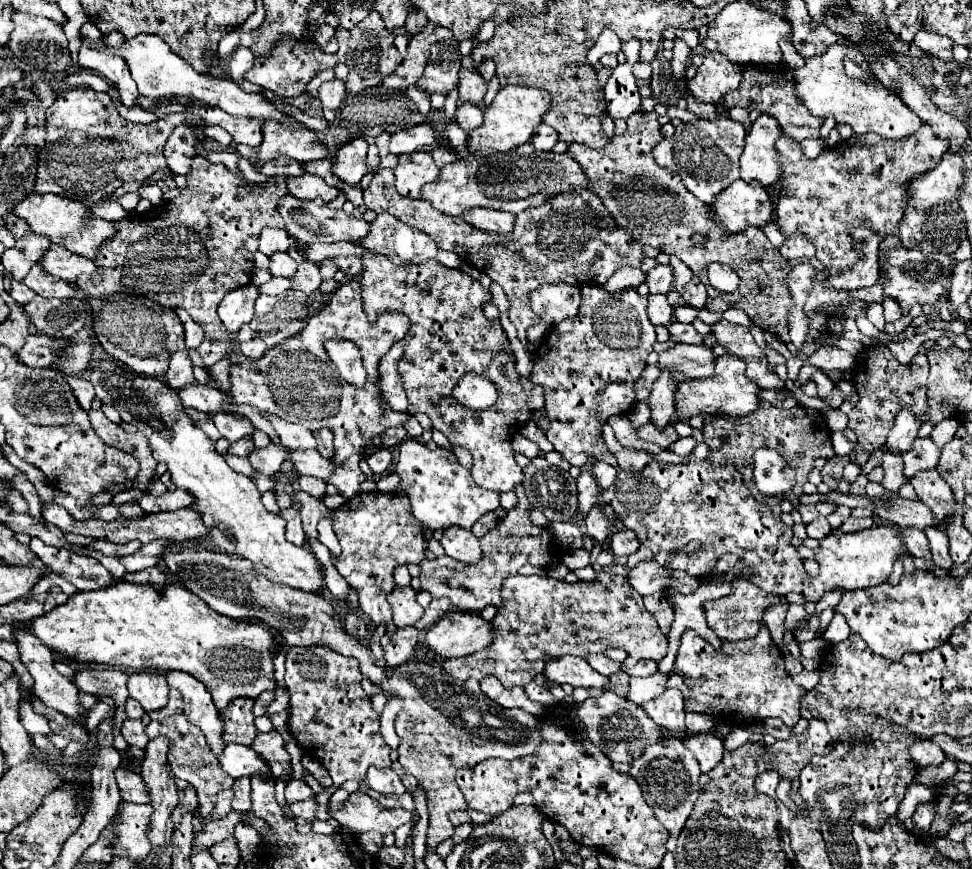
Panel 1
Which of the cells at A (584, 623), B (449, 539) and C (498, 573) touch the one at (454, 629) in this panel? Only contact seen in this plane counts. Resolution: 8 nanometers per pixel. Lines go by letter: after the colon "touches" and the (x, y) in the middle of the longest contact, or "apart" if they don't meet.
A: touches (474, 651)
B: apart
C: touches (465, 612)

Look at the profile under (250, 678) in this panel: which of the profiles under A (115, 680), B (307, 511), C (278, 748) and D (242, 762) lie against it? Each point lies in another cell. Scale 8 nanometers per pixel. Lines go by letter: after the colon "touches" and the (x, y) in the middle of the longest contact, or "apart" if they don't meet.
A: touches (120, 667)
B: apart
C: apart
D: apart

